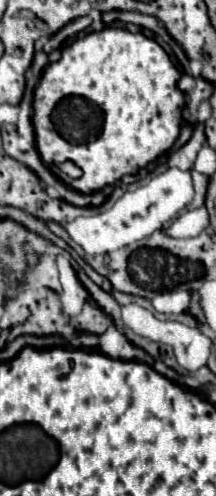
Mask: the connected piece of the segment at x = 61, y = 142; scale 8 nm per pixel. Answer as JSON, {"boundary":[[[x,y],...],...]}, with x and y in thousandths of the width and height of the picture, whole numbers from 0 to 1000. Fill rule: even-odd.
{"boundary":[[[495,54],[352,79],[329,95],[282,107],[273,123],[227,127],[162,179],[153,256],[190,321],[273,361],[375,389],[458,385],[523,373],[569,353],[634,349],[708,321],[782,304],[829,276],[847,240],[838,224],[856,212],[856,192],[819,175],[829,155],[838,147],[810,139],[764,99],[657,65],[611,67],[551,54]],[[292,325],[338,325],[356,337],[375,337],[384,357],[329,361],[301,349],[273,349],[264,333]]]}

